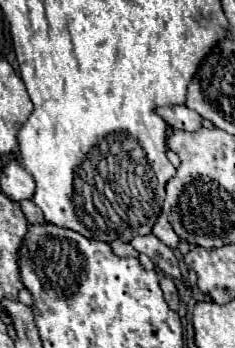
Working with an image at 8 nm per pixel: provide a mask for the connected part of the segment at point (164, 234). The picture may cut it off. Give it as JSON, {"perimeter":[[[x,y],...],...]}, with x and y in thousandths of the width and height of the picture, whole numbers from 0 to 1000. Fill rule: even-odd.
{"perimeter":[[[702,615],[677,621],[668,644],[651,649],[651,672],[660,672],[702,707],[719,707],[728,718],[745,718],[753,701],[762,701],[762,678],[736,667],[736,655],[728,655],[728,644],[719,644],[719,632],[711,632]]]}

